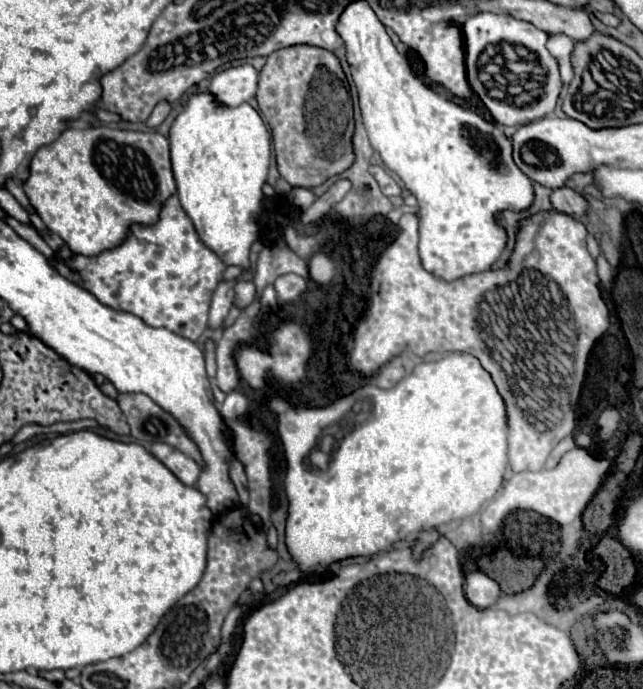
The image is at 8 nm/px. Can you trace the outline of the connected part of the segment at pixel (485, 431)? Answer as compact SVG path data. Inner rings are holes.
M452 353L452 355L444 357L442 361L420 363L420 365L414 367L414 371L408 377L404 377L392 389L380 389L376 385L364 385L358 391L354 391L346 397L340 397L338 401L334 401L326 407L296 407L288 399L276 395L276 397L270 399L270 409L276 413L276 419L278 419L278 435L280 435L286 465L288 465L286 467L286 479L284 479L284 491L286 491L286 497L288 497L286 547L288 547L288 553L292 555L294 563L298 565L298 569L302 573L316 573L318 569L326 569L332 563L344 561L344 559L350 559L350 557L372 557L372 555L392 547L394 543L398 543L400 535L402 535L402 539L406 539L412 533L418 533L418 531L424 531L424 529L434 529L434 527L438 527L442 523L448 523L448 521L454 521L454 519L472 517L480 511L480 507L486 501L490 501L498 493L498 489L502 487L502 481L504 481L504 471L506 471L506 463L508 463L504 401L498 395L496 385L492 383L490 375L482 369L480 361L472 355L466 355L466 353ZM326 437L334 439L334 447L336 447L336 439L338 439L338 447L330 453L330 461L328 461L326 469L320 469L320 467L312 465L310 453Z

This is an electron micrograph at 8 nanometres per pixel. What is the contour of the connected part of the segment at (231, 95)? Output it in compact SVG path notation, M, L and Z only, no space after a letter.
M238 65L216 73L210 79L208 93L222 107L238 107L254 97L258 85L258 71L252 65Z

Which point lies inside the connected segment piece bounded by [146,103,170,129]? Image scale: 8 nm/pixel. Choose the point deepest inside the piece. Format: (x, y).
(163, 109)

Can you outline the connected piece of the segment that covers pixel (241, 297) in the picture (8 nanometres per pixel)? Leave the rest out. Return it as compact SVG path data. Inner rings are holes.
M240 279L240 281L236 283L236 299L234 299L234 303L236 303L238 307L246 307L246 305L254 299L254 293L256 293L254 283Z

